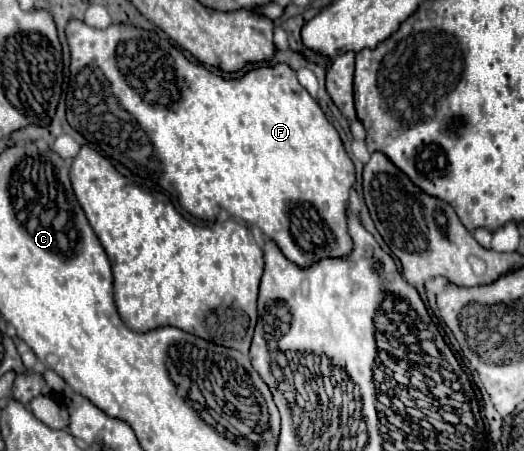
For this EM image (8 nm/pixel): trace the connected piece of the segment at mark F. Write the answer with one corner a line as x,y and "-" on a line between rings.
69,19
67,27
65,27
65,35
67,35
69,49
71,49
71,65
69,65
71,83
69,83
67,99
65,99
67,101
67,121
93,147
97,147
107,157
123,163
135,175
141,175
143,179
149,179
149,181
153,177
153,183
157,183
161,189
169,191
169,187
171,187
171,193
177,197
181,207
199,219
215,221
219,211
227,209
231,217
243,219
251,225
257,225
267,237
271,237
279,245
279,249
283,251
283,255
287,259
291,259
293,263
297,263
301,267
307,267
313,261
319,261
321,257
327,257
327,255
343,257
351,251
353,245
351,245
351,239
347,233
345,209
347,209
349,189
355,183
355,167
343,149
339,133
327,121
327,117
321,111
321,107
317,105
317,101
307,93
307,89
303,85
299,85
295,71
287,63
277,63
273,67
257,67
253,71
247,71
239,79
223,79
221,75
213,75
205,65
197,65
197,63
189,61
175,45
171,45
169,39
161,37
161,33
157,33
157,31
147,31
147,29
123,25
123,23
111,23
107,29
95,29
95,27
87,27
79,19

